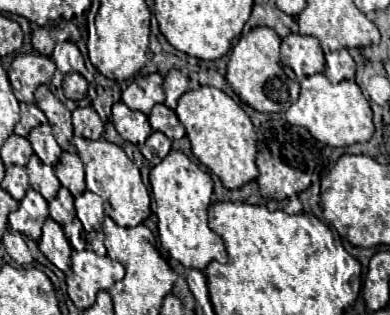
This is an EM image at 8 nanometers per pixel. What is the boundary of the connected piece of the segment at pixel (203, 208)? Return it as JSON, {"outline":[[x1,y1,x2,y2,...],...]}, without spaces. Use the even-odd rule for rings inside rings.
{"outline":[[171,150,165,160,151,170,149,182,153,198,157,202,159,240,161,246,169,252,169,256,179,260,185,268,197,270,205,270,211,260,225,262,227,252,223,240,207,226,207,208,211,204,213,194,211,176,195,162,191,162,183,152]]}

